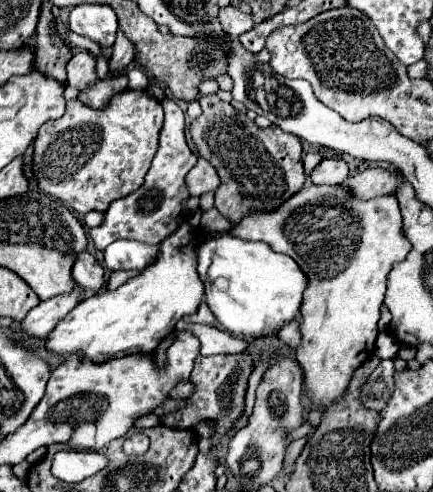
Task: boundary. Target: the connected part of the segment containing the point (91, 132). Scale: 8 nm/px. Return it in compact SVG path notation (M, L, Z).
M126 90L110 100L106 110L92 110L80 100L66 104L66 114L54 122L46 122L34 142L34 176L44 194L66 202L74 212L86 214L90 210L104 212L112 200L124 198L144 184L144 176L158 148L158 134L164 122L164 110L148 92Z

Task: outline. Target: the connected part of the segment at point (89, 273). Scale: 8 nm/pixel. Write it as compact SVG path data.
M88 250L78 254L72 266L72 278L84 290L100 290L104 286L104 270Z

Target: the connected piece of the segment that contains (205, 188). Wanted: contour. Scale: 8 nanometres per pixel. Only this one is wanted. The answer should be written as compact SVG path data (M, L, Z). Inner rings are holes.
M198 158L194 168L186 176L186 186L188 186L190 196L200 196L204 192L214 192L218 188L218 184L220 184L220 178L218 178L214 166L204 158Z

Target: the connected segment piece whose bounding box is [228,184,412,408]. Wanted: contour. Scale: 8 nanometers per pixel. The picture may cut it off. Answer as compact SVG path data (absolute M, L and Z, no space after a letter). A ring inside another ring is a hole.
M310 184L290 196L282 206L278 206L278 210L250 210L238 224L228 230L228 234L240 240L264 240L276 252L292 256L308 276L310 286L304 294L300 324L302 346L296 354L296 360L304 370L310 400L320 408L326 408L346 390L352 372L374 354L374 340L378 336L376 324L386 292L386 276L392 264L402 262L412 250L412 246L406 244L398 198L394 194L384 194L370 200L360 200L350 192L346 184Z

